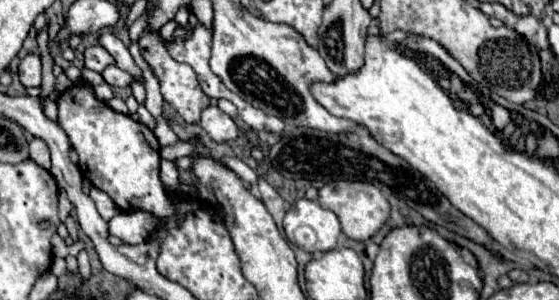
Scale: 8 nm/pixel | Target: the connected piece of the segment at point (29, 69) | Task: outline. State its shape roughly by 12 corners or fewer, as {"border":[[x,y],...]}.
{"border":[[25,56],[19,80],[25,88],[41,86],[39,56]]}

